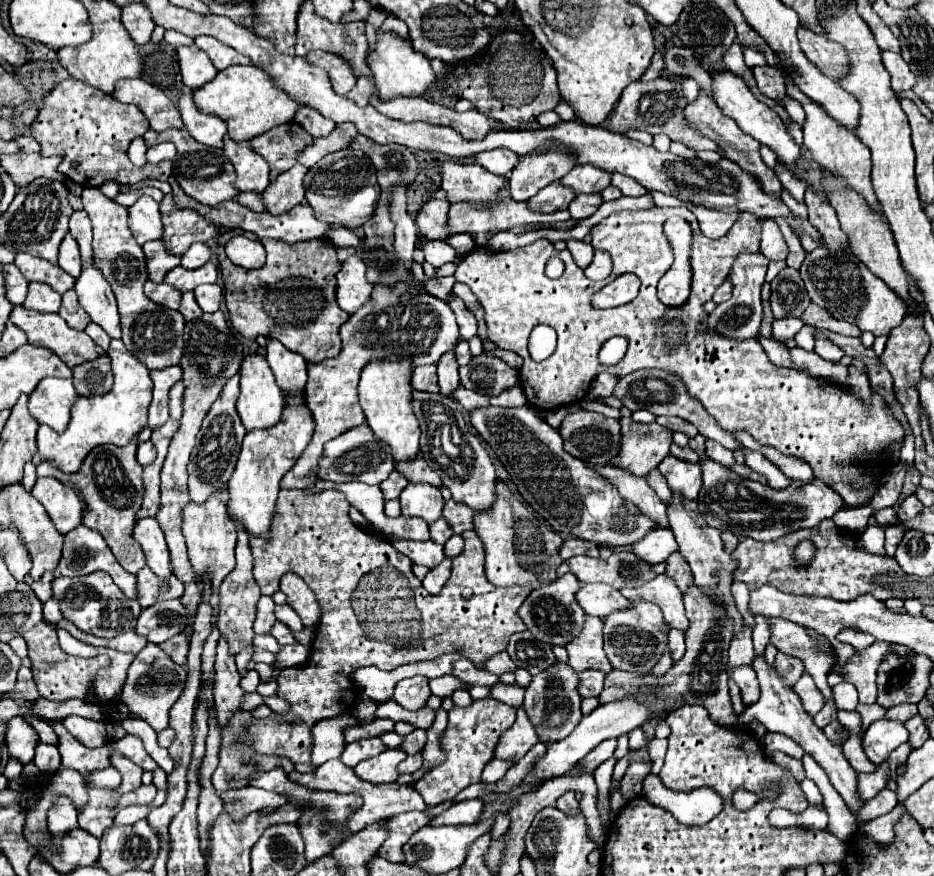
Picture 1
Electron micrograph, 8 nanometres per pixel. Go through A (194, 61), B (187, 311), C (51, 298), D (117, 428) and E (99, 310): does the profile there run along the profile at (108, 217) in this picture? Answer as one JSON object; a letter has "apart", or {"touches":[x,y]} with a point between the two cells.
{"A":"apart","B":{"touches":[181,315]},"C":"apart","D":{"touches":[134,356]},"E":{"touches":[113,294]}}

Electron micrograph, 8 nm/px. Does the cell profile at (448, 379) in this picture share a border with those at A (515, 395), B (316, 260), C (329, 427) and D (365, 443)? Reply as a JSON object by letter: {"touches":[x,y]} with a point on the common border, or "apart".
{"A":"apart","B":"apart","C":{"touches":[443,353]},"D":"apart"}

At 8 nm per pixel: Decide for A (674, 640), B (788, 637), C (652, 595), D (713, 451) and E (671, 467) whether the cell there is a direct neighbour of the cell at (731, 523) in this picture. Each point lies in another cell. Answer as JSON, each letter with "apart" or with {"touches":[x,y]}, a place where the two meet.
{"A":"apart","B":"apart","C":"apart","D":{"touches":[715,461]},"E":{"touches":[702,480]}}

